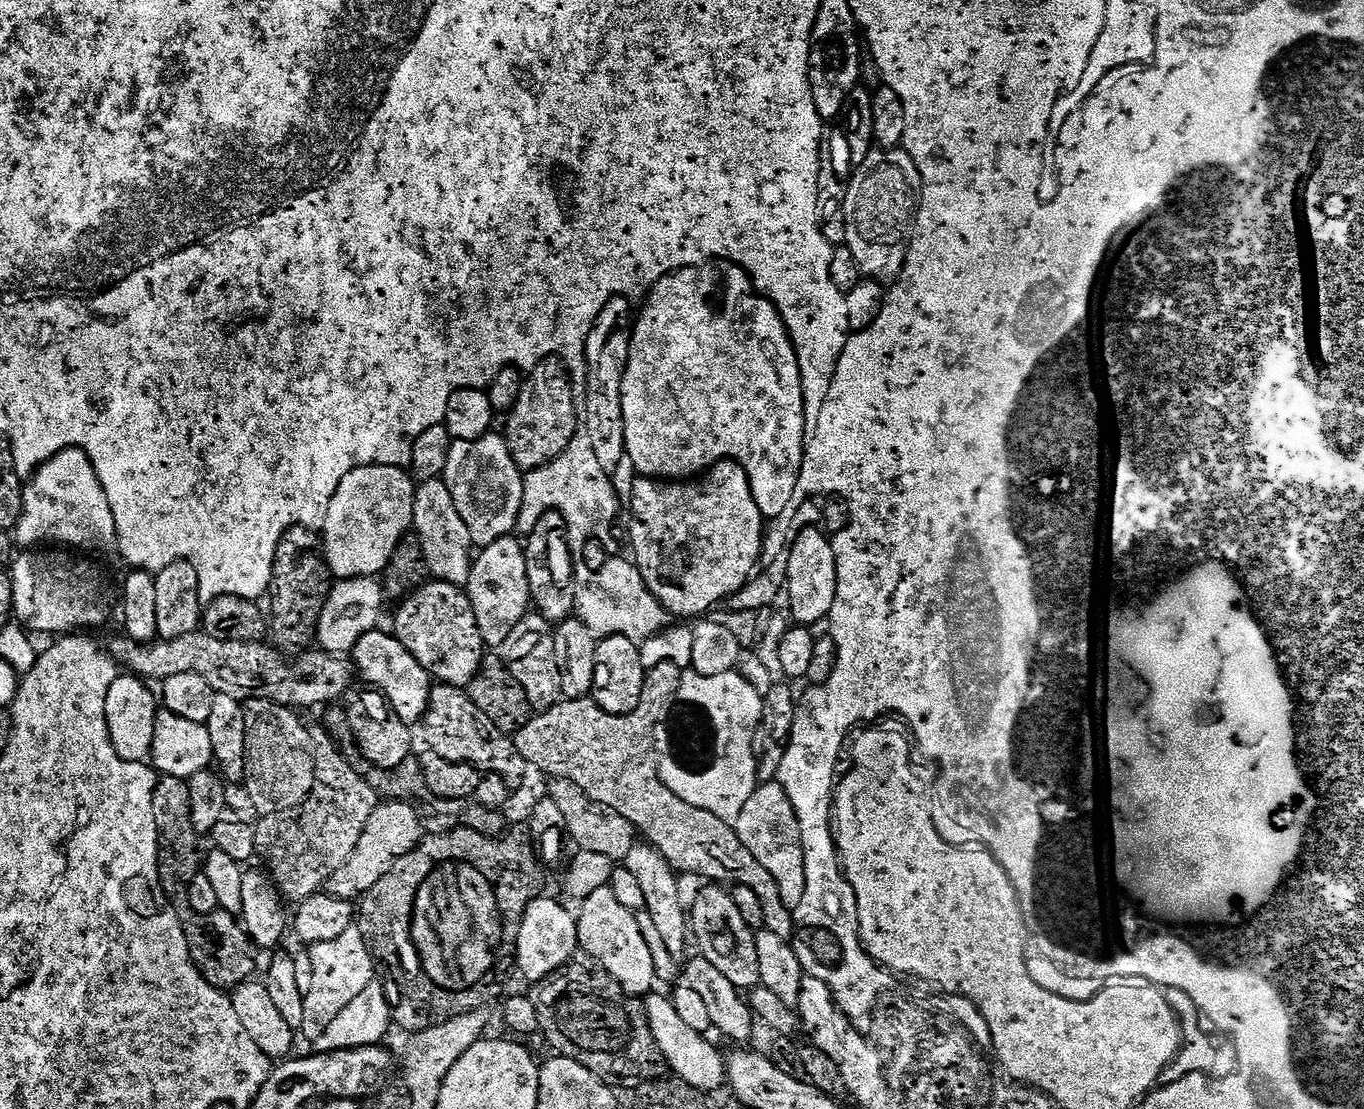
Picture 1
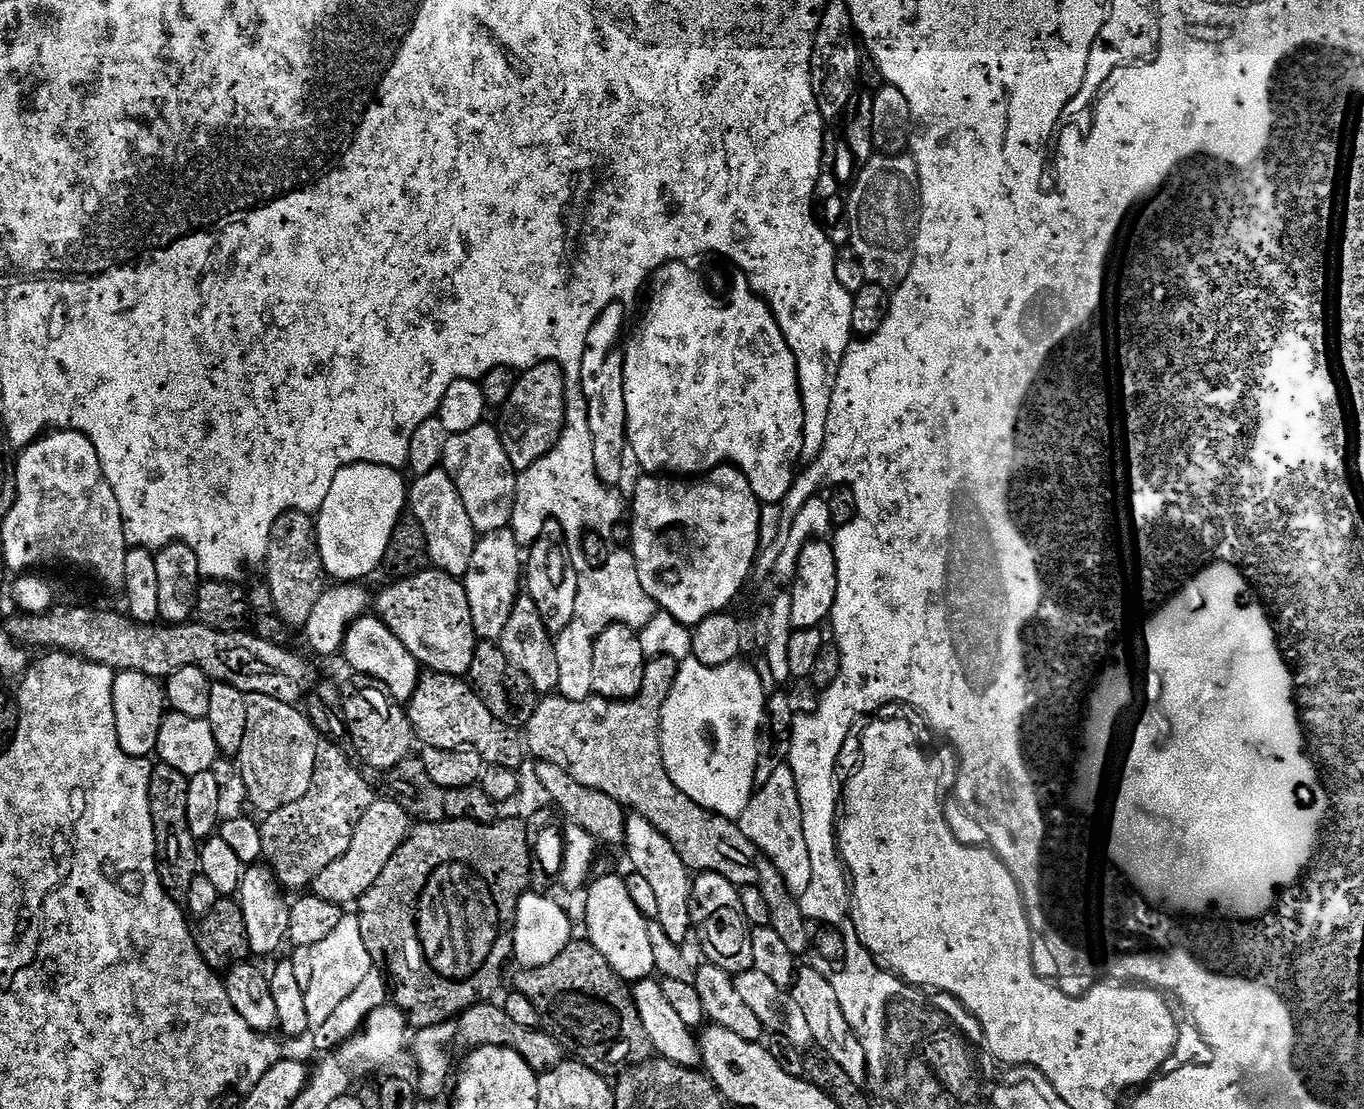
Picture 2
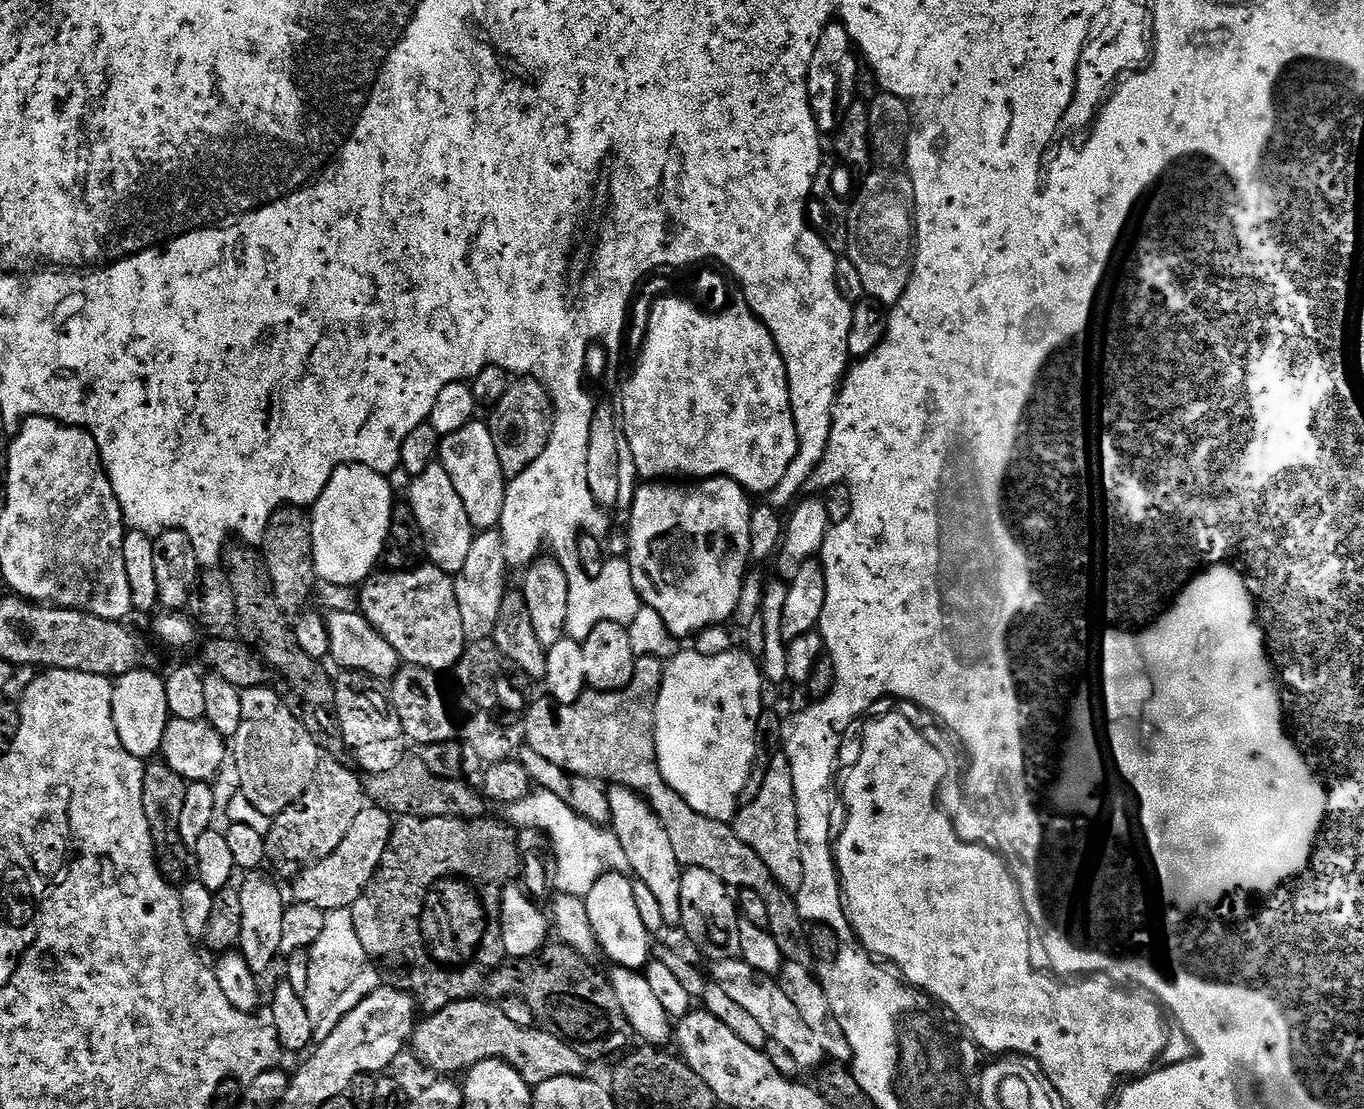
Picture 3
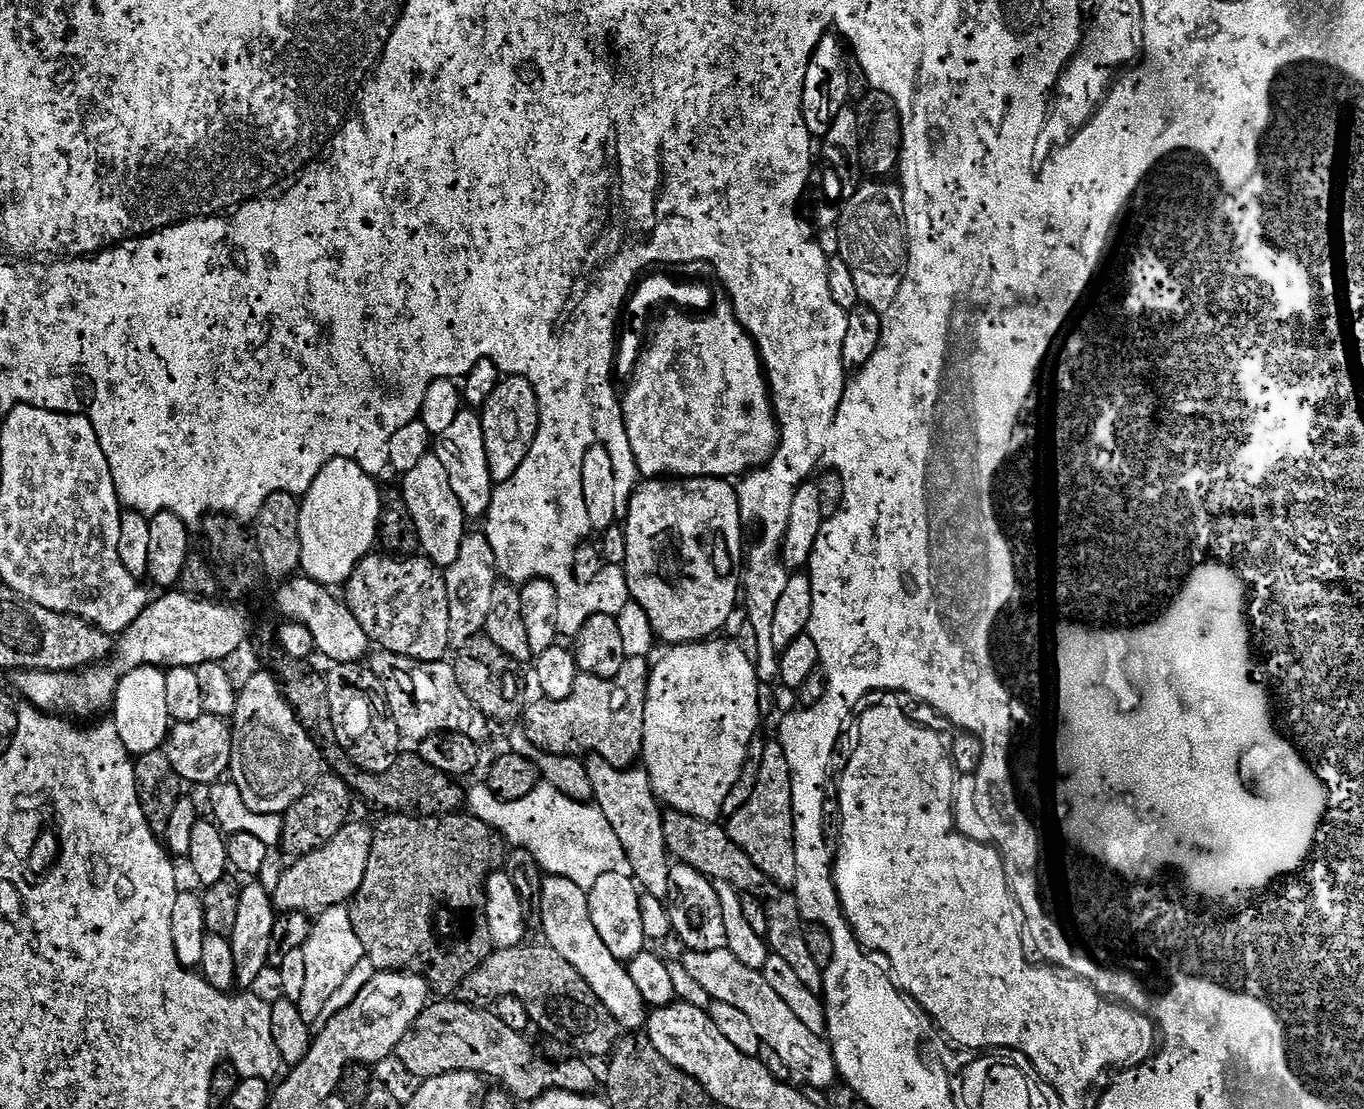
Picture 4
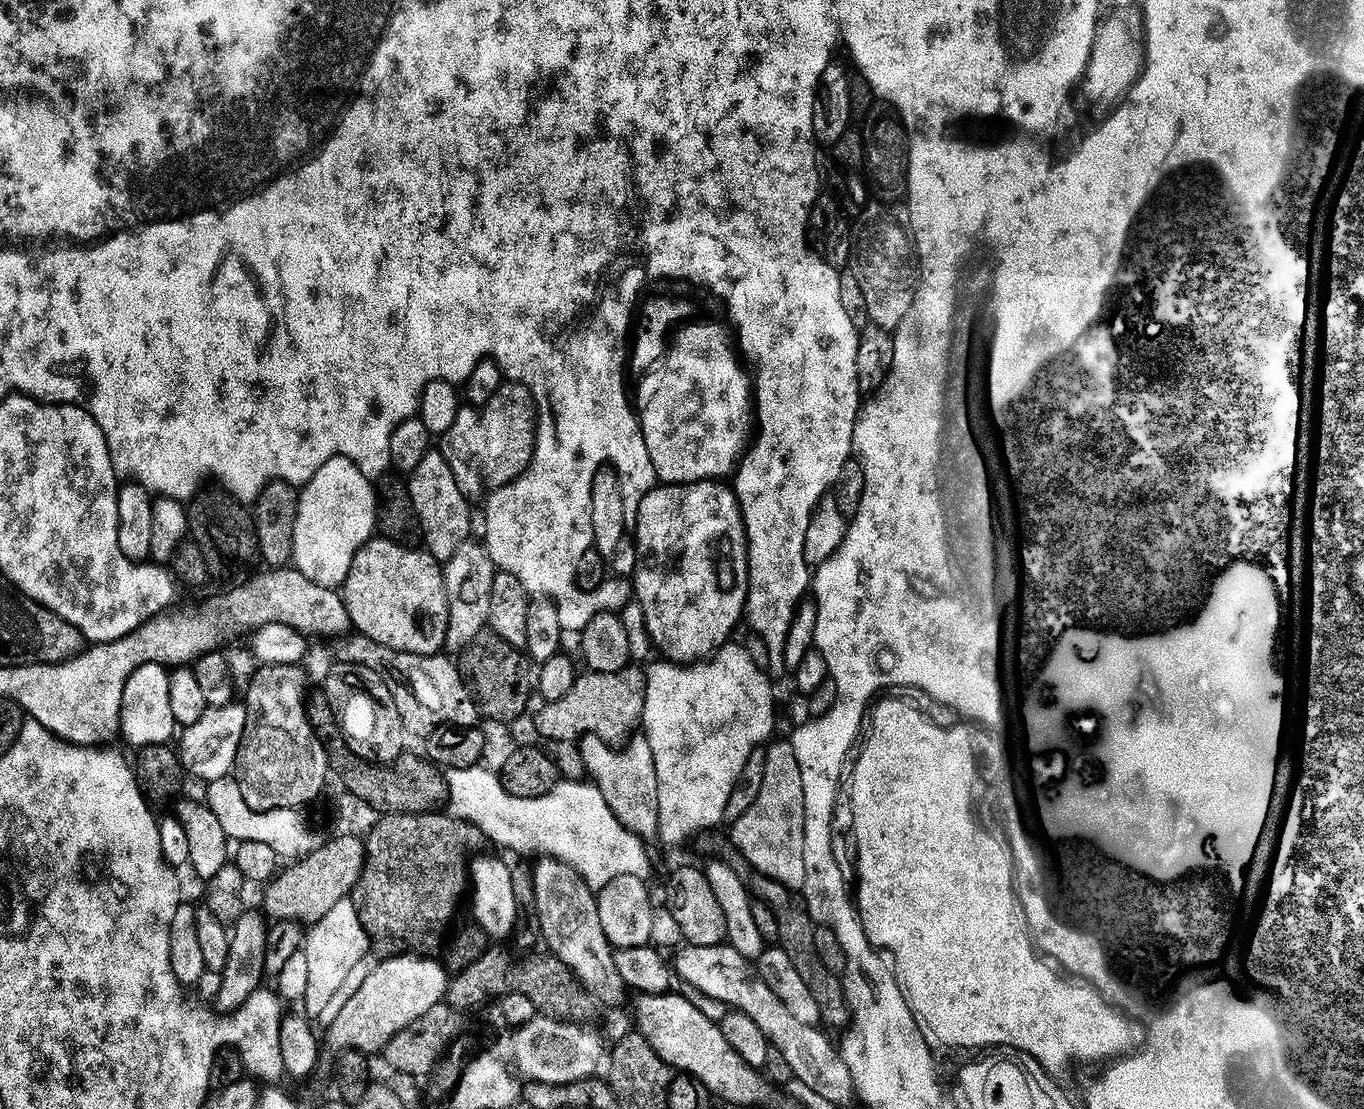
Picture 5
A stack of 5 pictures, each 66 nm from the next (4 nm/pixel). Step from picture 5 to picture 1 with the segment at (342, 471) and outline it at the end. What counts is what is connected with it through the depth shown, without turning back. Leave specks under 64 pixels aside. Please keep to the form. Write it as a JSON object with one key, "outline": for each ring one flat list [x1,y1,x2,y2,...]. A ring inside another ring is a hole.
{"outline":[[371,464,355,468,337,486,334,498,322,517,322,547,336,578,383,573,398,542,413,527,412,515,417,485,404,468]]}

